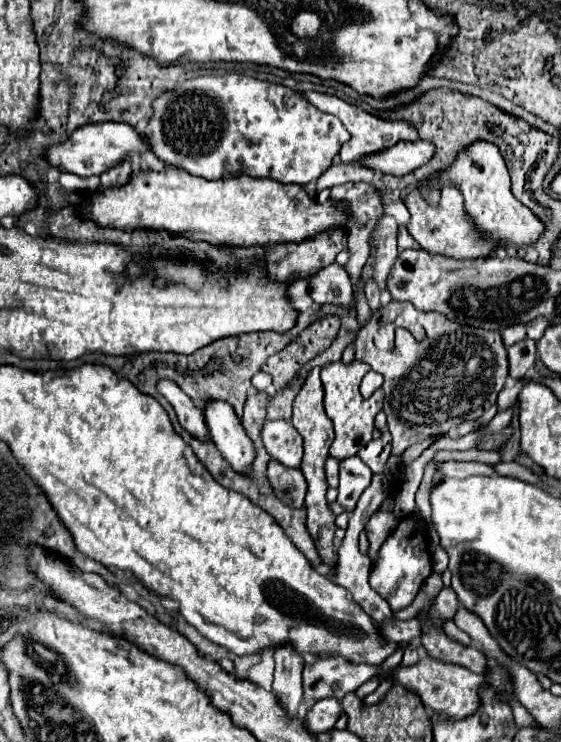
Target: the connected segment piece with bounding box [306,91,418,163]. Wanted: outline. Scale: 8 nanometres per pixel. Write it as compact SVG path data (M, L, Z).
M312 91L312 93L306 93L306 97L308 97L308 101L310 101L312 105L316 105L322 113L330 113L330 115L338 117L338 119L344 123L344 127L348 129L348 133L352 135L350 141L344 143L344 147L340 149L340 157L342 157L344 163L352 163L352 161L356 161L356 159L362 159L362 157L380 153L380 151L384 151L384 149L390 149L390 147L396 145L398 141L416 141L416 139L418 139L416 129L414 129L412 125L404 123L404 121L384 121L384 119L378 119L378 117L362 111L360 107L350 105L350 103L346 103L346 101L342 101L342 99L334 97L334 95L324 95L324 93Z

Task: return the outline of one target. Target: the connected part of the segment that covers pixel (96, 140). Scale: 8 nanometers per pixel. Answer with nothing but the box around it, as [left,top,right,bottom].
[44,123,148,177]

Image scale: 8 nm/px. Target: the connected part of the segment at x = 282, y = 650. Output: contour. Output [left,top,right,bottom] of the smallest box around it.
[272,645,306,717]

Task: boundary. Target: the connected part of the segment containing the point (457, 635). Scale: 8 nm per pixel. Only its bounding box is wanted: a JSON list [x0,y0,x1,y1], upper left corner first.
[442,621,472,645]

